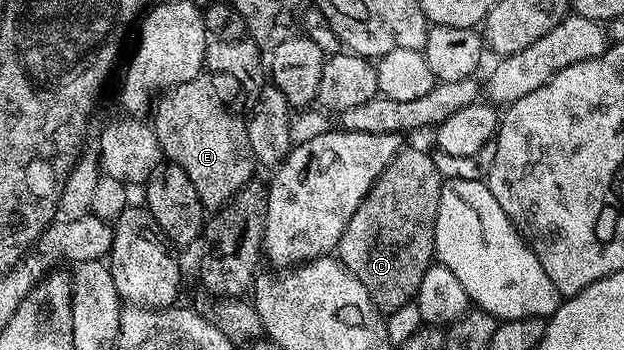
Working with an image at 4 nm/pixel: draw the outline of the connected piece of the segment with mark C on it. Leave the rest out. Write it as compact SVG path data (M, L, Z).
M404 148L378 178L377 184L371 188L352 220L348 222L348 228L344 228L344 236L340 236L336 251L338 261L345 264L348 272L352 272L352 276L356 276L356 280L360 280L364 288L368 288L368 296L372 296L375 306L383 312L404 308L418 297L424 272L428 272L436 258L434 233L443 185L442 173L436 168L429 153Z

